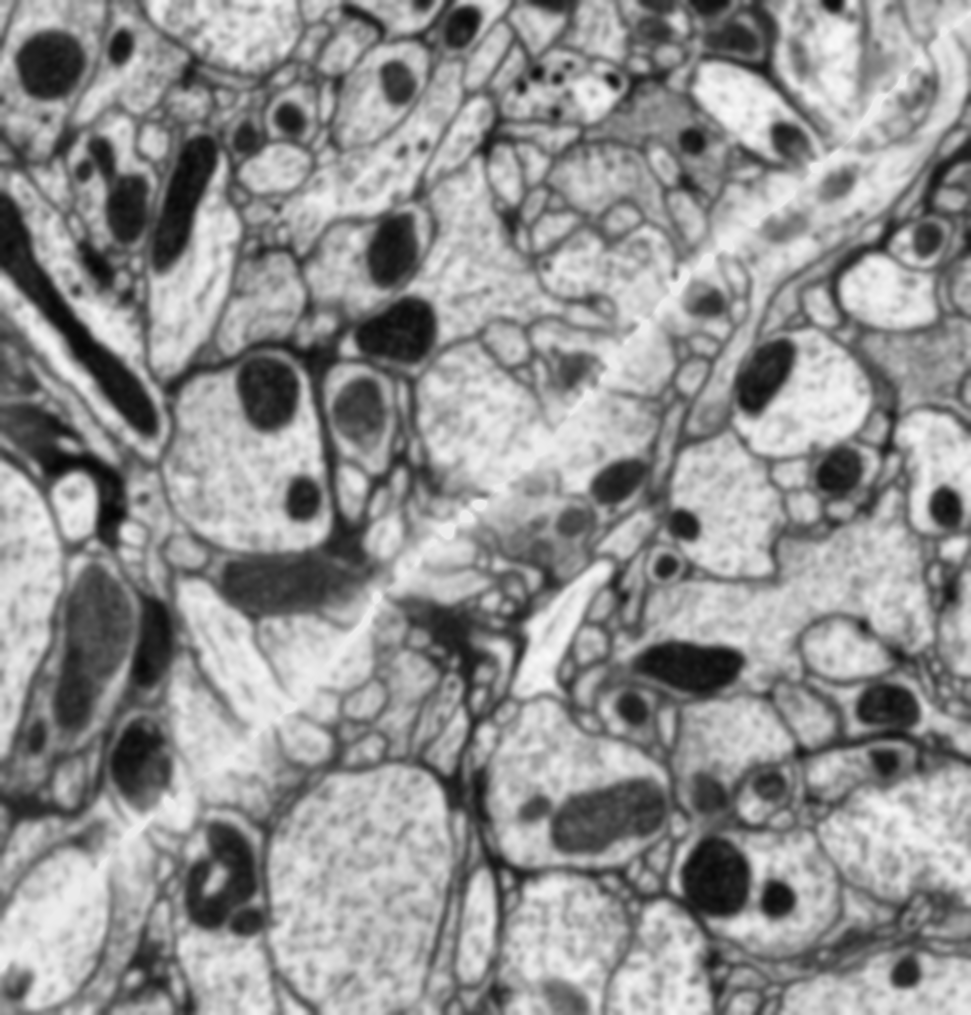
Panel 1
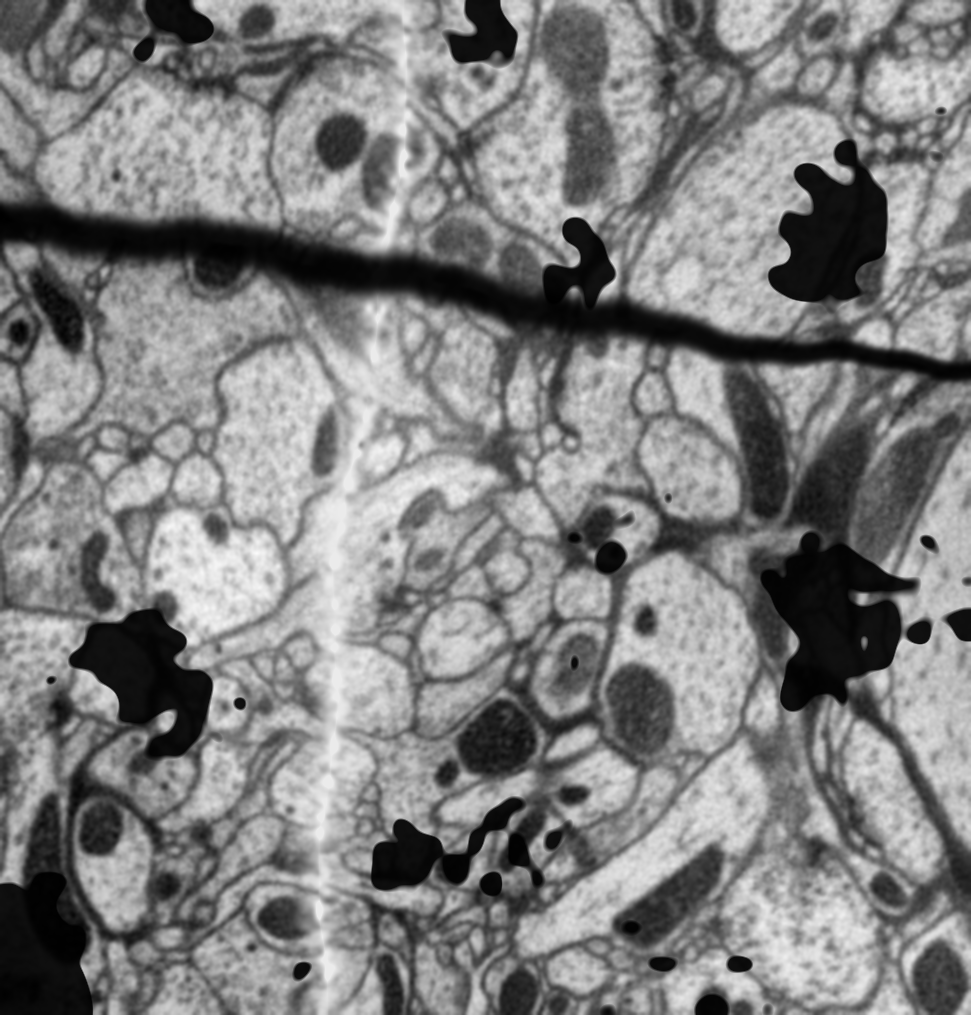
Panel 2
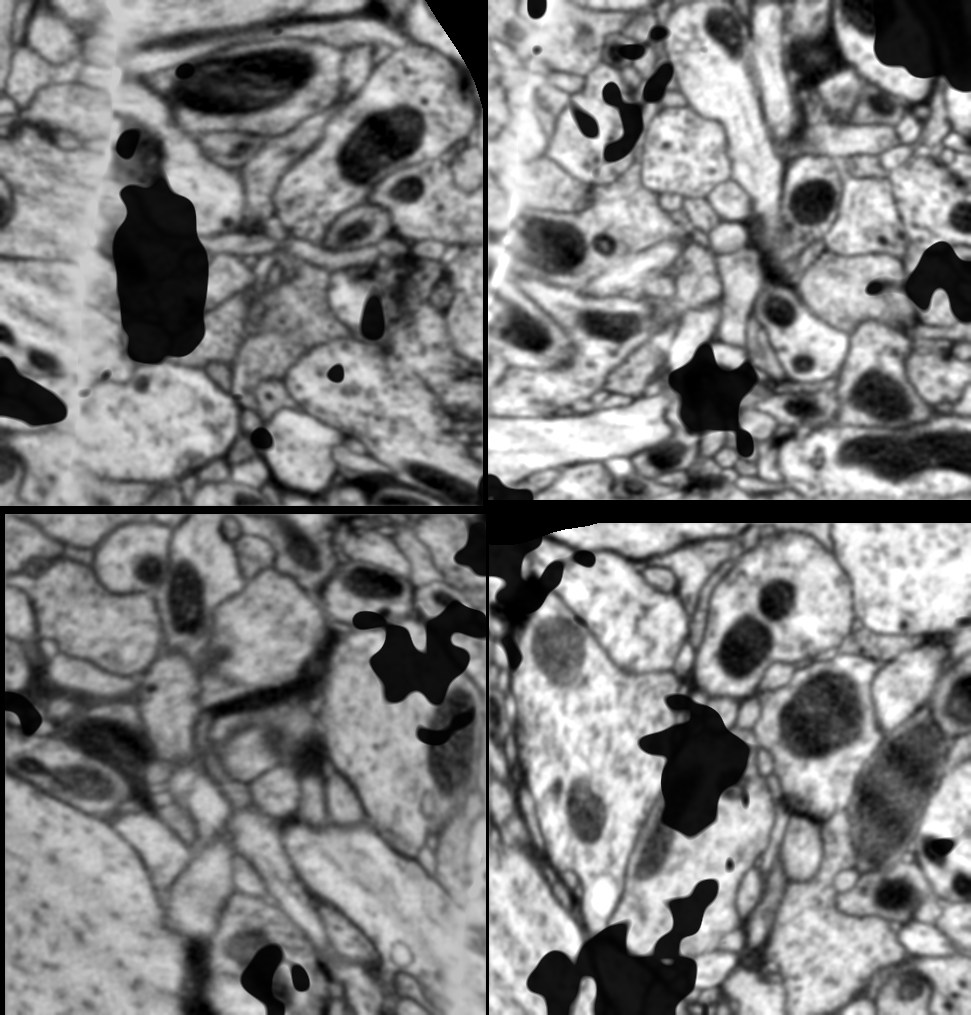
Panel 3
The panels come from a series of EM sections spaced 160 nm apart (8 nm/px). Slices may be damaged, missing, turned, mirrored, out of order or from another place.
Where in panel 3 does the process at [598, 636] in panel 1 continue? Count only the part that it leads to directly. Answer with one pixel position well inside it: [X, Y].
[800, 848]

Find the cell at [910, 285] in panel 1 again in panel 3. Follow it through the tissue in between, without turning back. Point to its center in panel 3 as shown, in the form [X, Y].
[297, 448]

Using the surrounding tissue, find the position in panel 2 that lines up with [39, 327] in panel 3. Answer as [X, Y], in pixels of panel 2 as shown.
[288, 431]

